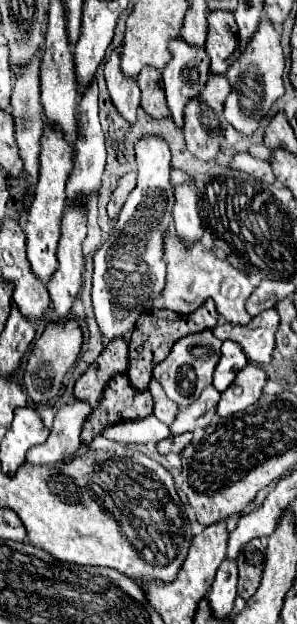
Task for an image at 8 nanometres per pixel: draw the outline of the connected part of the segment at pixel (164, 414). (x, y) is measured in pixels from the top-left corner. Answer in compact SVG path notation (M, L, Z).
M150 380L150 386L148 386L148 390L152 392L152 396L154 396L154 416L158 418L158 420L162 420L164 424L172 424L174 422L174 416L176 416L176 412L178 412L178 406L172 402L172 400L168 400L168 396L166 396L166 392L162 390L162 386L158 384L158 380Z

